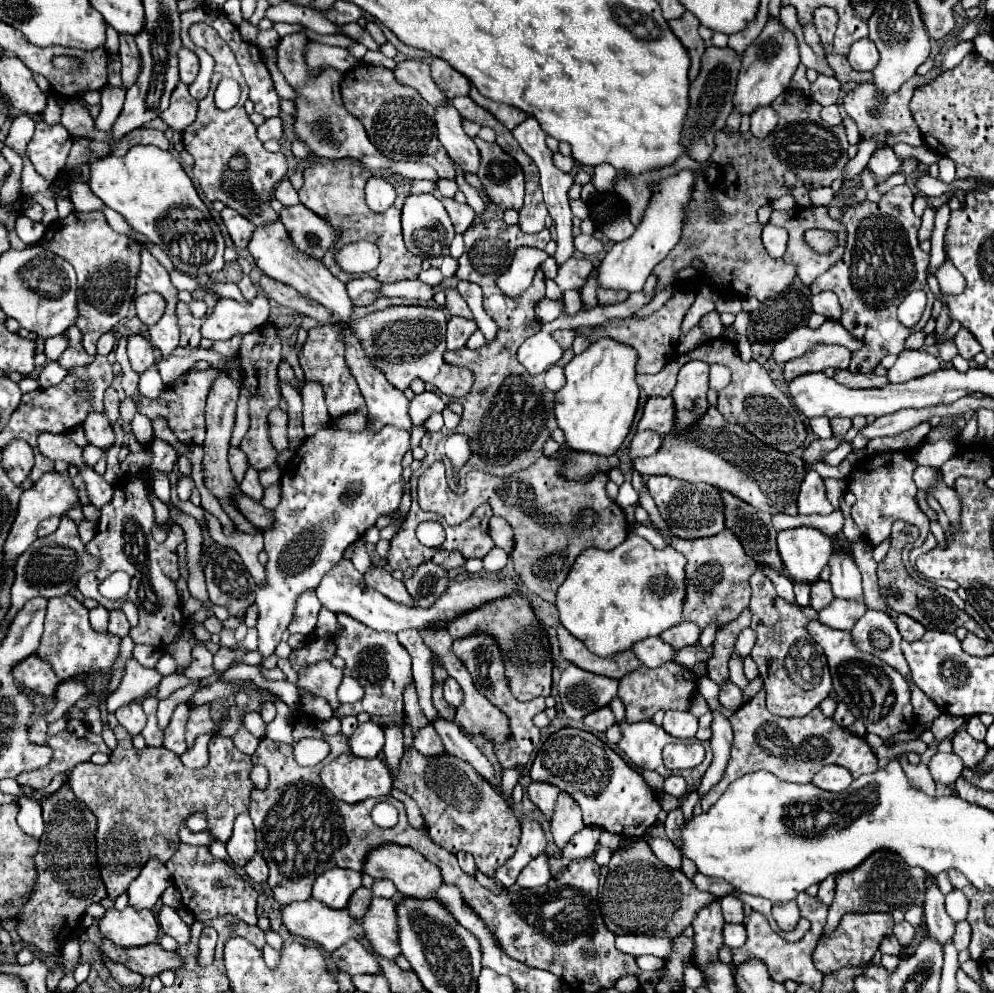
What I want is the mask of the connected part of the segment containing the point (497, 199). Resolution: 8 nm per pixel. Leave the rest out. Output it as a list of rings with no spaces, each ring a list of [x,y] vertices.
[[[474,137],[480,151],[482,163],[478,169],[478,179],[484,193],[500,209],[520,209],[524,201],[524,173],[522,167],[496,143],[486,143]]]

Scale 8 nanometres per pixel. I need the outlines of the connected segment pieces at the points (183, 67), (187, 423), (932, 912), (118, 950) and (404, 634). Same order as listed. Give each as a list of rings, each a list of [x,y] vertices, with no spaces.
[[[182,47],[178,51],[178,59],[180,59],[180,79],[186,85],[190,85],[196,79],[196,75],[198,75],[198,57],[192,51]]]
[[[214,367],[206,369],[206,371],[194,371],[190,369],[188,373],[184,373],[182,377],[178,377],[176,381],[172,381],[160,395],[160,399],[156,401],[142,401],[142,411],[154,419],[158,415],[168,419],[170,429],[176,433],[176,437],[182,443],[192,443],[192,445],[202,445],[204,443],[204,405],[206,405],[206,395],[214,383],[214,379],[218,377],[218,371]]]
[[[926,881],[926,901],[924,901],[924,917],[928,925],[928,935],[942,947],[952,941],[954,921],[944,909],[944,895],[940,893],[936,881]]]
[[[108,939],[100,941],[100,953],[114,961],[120,963],[144,977],[154,977],[160,975],[166,969],[176,969],[180,967],[180,959],[178,955],[164,951],[158,943],[150,943],[146,947],[118,947],[114,943],[110,943]]]
[[[406,629],[398,633],[398,641],[406,647],[406,651],[412,657],[412,669],[414,669],[414,685],[420,701],[420,709],[424,715],[432,721],[438,717],[434,705],[432,705],[432,651],[426,647],[426,643],[420,639],[416,629]]]

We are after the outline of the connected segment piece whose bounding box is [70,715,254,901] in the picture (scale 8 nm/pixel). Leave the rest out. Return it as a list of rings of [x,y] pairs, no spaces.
[[[108,715],[108,723],[118,739],[116,751],[112,751],[108,765],[76,765],[70,773],[70,787],[78,799],[82,799],[98,819],[96,831],[96,857],[102,881],[108,897],[114,901],[122,895],[148,857],[154,855],[166,863],[178,847],[178,827],[182,819],[196,811],[206,811],[208,831],[220,841],[228,841],[232,835],[234,815],[248,809],[250,791],[254,783],[248,773],[252,761],[240,753],[232,739],[214,735],[209,742],[210,763],[204,769],[186,769],[180,757],[164,747],[134,749],[130,733],[118,723],[114,715]]]

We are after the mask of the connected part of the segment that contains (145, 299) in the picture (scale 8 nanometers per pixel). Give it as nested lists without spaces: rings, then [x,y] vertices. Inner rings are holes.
[[[154,293],[140,295],[134,301],[136,301],[136,313],[146,327],[152,327],[154,323],[158,323],[158,319],[166,311],[166,301],[160,295],[154,295]]]

